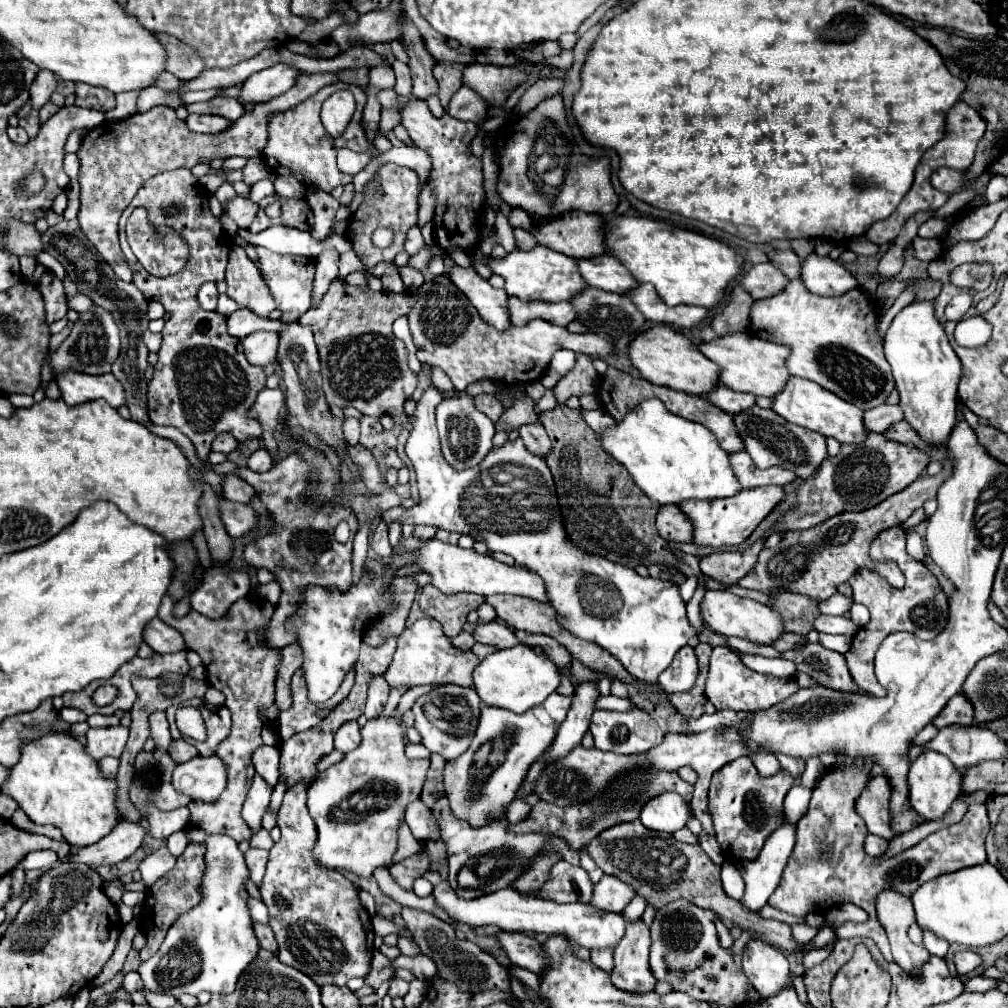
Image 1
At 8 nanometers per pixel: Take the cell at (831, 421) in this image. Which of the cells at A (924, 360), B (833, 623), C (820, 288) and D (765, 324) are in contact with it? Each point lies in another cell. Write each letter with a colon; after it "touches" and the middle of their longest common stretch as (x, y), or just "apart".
A: apart
B: apart
C: apart
D: touches (830, 391)

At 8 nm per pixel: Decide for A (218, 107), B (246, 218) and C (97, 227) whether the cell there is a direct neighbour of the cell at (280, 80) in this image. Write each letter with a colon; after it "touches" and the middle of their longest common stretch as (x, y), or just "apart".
A: touches (241, 104)
B: apart
C: touches (276, 95)

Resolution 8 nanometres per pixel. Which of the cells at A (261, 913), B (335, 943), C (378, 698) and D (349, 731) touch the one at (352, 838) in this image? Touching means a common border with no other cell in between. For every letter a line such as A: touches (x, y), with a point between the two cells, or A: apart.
A: apart
B: touches (316, 834)
C: touches (376, 717)
D: touches (359, 744)

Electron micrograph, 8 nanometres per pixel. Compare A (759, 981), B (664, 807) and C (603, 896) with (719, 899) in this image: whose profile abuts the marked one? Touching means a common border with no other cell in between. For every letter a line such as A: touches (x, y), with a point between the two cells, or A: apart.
A: touches (766, 942)
B: touches (654, 830)
C: touches (622, 881)

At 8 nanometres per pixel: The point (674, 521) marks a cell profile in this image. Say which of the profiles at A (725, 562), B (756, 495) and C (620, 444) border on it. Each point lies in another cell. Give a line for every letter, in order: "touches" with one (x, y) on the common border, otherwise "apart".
A: apart
B: touches (690, 520)
C: touches (670, 504)

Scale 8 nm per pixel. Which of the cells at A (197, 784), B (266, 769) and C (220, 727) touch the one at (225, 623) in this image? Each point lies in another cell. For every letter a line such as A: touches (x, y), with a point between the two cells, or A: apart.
A: touches (226, 783)
B: touches (252, 759)
C: touches (230, 727)

